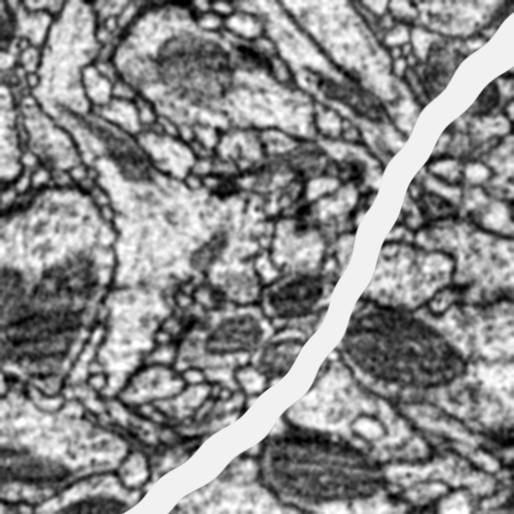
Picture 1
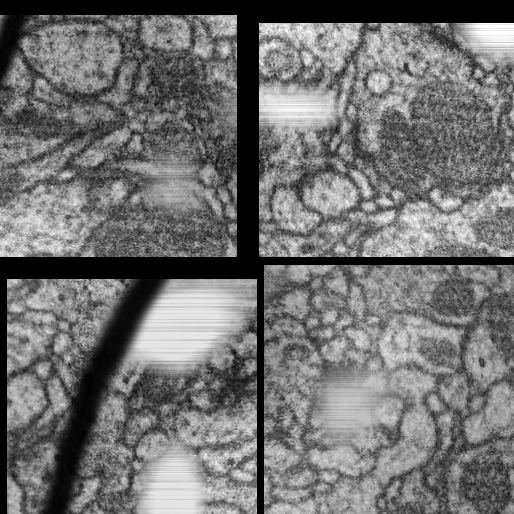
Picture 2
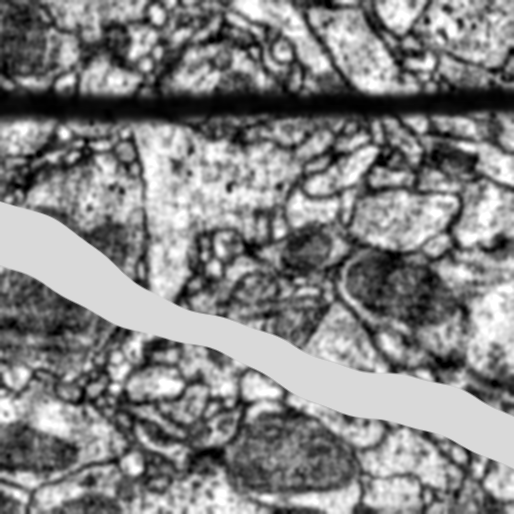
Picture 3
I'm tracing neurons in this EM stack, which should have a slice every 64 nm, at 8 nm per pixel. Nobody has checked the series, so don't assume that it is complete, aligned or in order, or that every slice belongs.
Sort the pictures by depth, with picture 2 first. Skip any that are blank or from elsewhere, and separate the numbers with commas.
2, 3, 1

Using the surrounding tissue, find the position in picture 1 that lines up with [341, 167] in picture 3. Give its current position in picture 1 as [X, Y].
[321, 210]

